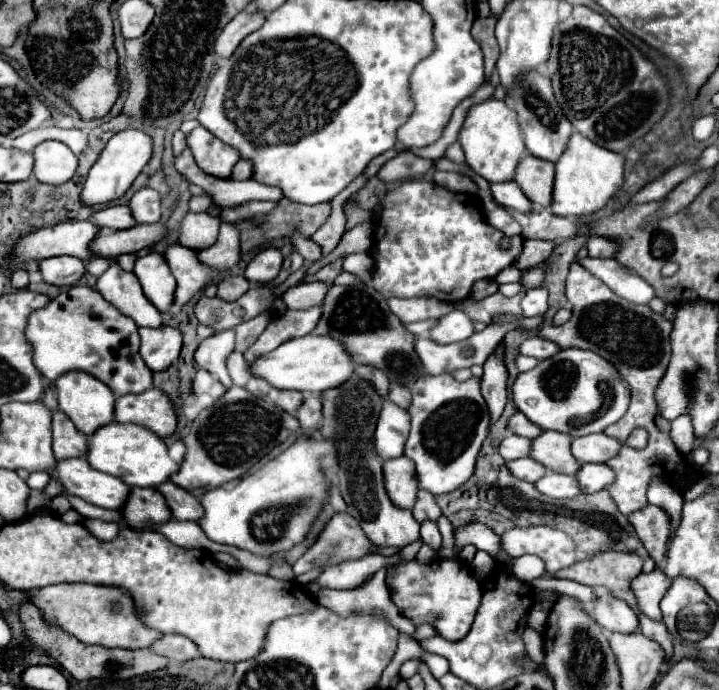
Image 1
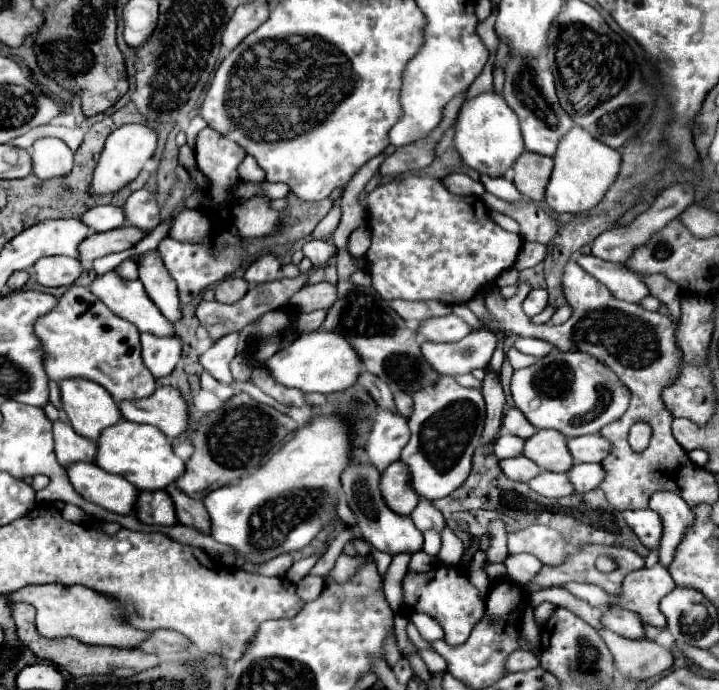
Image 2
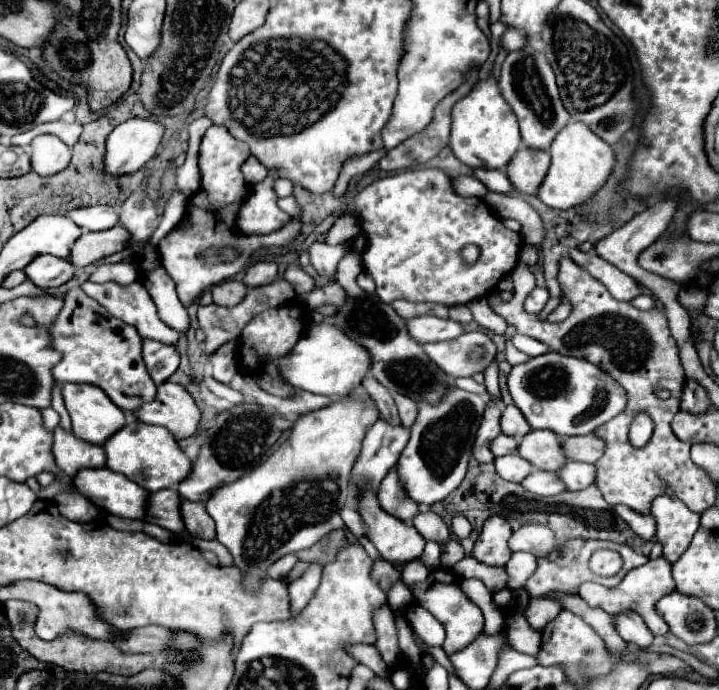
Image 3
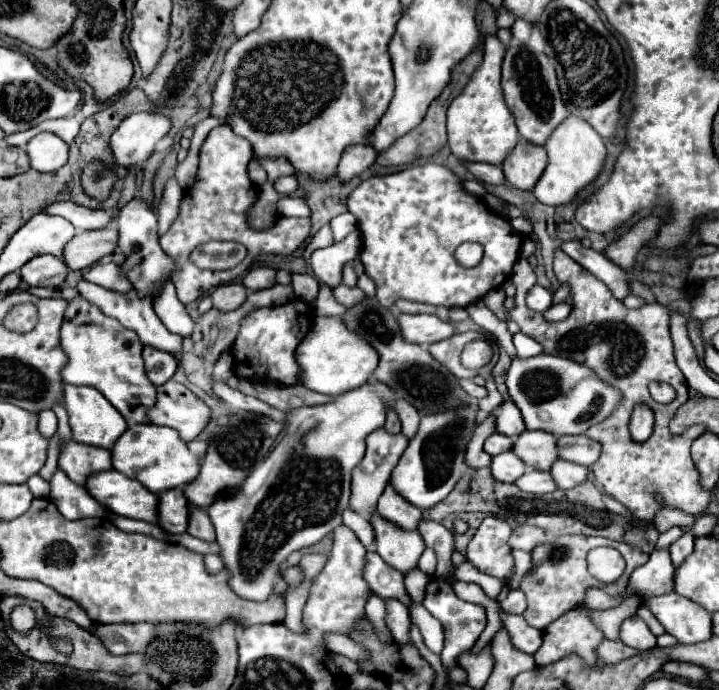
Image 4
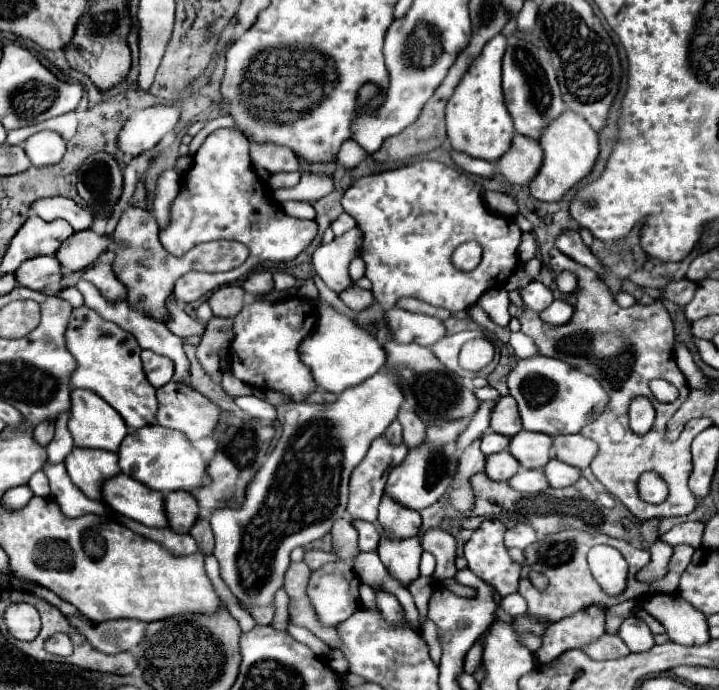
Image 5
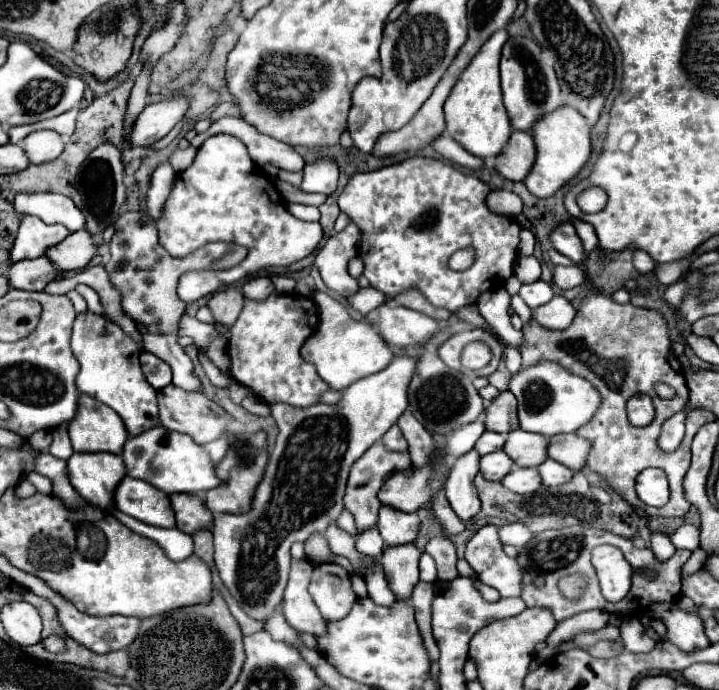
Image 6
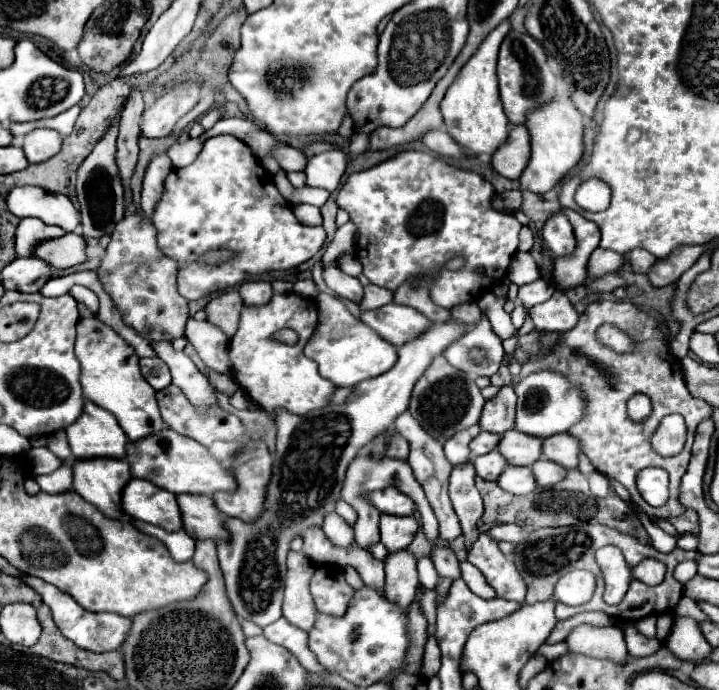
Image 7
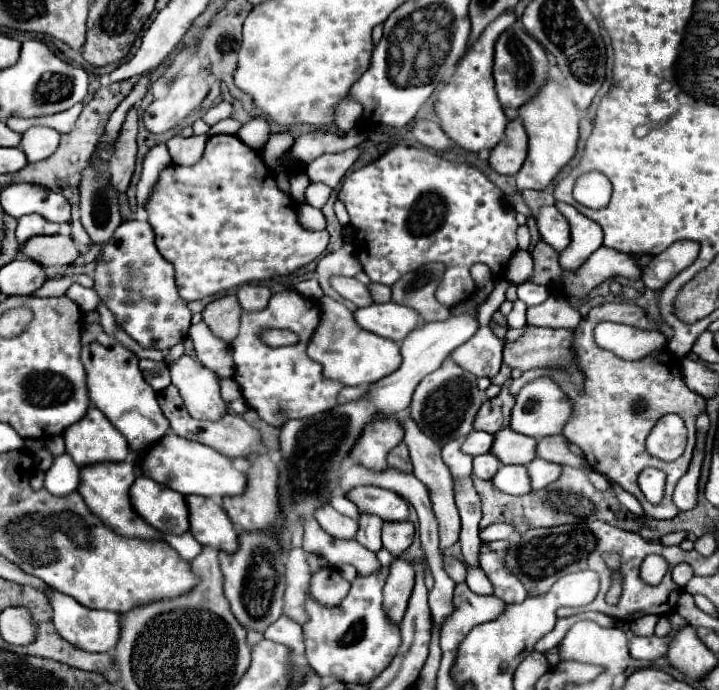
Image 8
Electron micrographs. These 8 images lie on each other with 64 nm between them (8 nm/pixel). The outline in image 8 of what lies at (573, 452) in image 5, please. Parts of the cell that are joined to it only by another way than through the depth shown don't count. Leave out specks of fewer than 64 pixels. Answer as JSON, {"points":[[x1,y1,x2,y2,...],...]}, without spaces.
{"points":[[544,436,536,444,536,456,554,464,566,464,574,468,584,468,584,458,568,450,568,440,560,436]]}

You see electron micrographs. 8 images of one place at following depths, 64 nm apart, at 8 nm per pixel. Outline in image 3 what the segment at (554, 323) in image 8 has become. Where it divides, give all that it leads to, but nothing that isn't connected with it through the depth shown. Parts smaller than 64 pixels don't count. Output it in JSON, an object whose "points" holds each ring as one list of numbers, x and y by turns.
{"points":[[562,300,560,306,546,320,548,322,562,322,564,318,568,318,568,314,570,314,570,304,568,304,568,300]]}

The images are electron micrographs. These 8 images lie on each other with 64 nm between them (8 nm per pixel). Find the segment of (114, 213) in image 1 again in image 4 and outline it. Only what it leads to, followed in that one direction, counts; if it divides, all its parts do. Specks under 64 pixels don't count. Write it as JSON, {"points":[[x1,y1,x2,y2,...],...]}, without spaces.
{"points":[[52,202,42,208,44,214,48,216,62,216,68,222,74,224,78,232,82,230,98,230,104,228,110,222,110,214,104,210,90,210,84,206,78,206,74,202]]}

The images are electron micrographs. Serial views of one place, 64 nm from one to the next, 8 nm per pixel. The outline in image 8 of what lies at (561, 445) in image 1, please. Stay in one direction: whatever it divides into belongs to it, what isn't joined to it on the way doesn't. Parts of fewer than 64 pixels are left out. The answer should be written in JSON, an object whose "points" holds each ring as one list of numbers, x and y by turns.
{"points":[[504,428,494,434,494,444,490,452,502,464,528,464,536,458,536,440]]}

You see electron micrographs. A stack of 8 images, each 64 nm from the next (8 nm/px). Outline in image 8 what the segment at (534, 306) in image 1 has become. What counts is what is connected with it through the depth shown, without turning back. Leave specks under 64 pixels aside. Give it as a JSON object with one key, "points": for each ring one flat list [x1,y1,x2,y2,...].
{"points":[[524,282,518,286,518,298,526,304,526,306,536,306,542,304,546,298,550,296,546,286,534,284,534,282]]}

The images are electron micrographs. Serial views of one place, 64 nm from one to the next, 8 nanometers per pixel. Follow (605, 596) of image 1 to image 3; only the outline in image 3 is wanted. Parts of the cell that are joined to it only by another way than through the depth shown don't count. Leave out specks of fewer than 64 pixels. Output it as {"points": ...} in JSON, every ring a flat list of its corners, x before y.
{"points":[[622,612,616,616,616,630,624,642,636,648,650,648,654,642,652,632,636,612]]}

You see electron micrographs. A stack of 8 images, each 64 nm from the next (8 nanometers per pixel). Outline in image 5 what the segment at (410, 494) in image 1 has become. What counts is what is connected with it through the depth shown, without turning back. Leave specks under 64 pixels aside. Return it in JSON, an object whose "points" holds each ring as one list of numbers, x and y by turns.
{"points":[[388,496,380,502,380,516,378,516,380,532,382,536,390,540,406,540,418,534,420,530,420,514,412,512,408,508,400,508,394,500,388,500]]}

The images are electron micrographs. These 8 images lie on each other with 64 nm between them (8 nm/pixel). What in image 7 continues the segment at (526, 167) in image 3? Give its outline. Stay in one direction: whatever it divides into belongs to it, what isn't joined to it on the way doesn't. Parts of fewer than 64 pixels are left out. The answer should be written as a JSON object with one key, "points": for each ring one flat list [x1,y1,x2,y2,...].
{"points":[[510,126,508,140,492,154,492,166,500,176,516,180,530,158,530,134,526,126]]}

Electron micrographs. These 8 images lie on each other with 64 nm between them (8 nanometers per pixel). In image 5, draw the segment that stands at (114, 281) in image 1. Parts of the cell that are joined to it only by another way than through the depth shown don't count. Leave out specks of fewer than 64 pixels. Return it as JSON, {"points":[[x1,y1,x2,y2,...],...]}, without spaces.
{"points":[[78,282,76,288,82,292,82,296,84,296,88,308,92,308,94,312,98,312,104,320,116,322,116,324,122,326,124,330,132,332,132,334,136,336,140,348,152,350,152,352,156,352,156,354,160,354,160,356,168,356,168,358,174,362,174,380,180,382,180,384,190,384,190,360,188,360,186,354,184,354,184,348,182,348,184,340,182,340,182,338,178,338,176,334,172,334,164,324,160,324,160,322,156,322,156,320,148,320,148,316,144,316,144,314,140,314,140,312,128,308,126,300,124,300,124,302,118,302,118,304,110,304,108,300,104,300,104,296,98,292,98,288,92,286,90,282]]}

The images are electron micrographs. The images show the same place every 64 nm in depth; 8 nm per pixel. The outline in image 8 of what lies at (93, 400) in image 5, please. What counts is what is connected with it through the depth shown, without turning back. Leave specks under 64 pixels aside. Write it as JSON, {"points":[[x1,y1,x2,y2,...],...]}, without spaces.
{"points":[[94,406,80,422,68,426,62,436,66,452,80,468,98,462,122,462,130,456,124,436,120,436,110,420]]}

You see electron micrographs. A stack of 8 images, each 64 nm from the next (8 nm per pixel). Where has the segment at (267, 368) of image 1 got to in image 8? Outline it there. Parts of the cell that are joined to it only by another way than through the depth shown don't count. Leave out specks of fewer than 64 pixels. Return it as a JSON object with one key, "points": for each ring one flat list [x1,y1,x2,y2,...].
{"points":[[328,296,322,298,320,306,322,318,308,344,308,356,324,366,324,376,328,376,330,380,338,380,344,386,370,386,400,368,400,346,394,340,376,336,360,328,354,322,352,312,344,304]]}

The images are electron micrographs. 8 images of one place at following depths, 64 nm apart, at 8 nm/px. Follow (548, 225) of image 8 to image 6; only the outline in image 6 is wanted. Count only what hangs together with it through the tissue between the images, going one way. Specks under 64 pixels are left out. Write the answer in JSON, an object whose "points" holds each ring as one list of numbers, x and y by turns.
{"points":[[564,220,560,222,552,234,550,234,550,244,554,250,558,250,560,254,568,256,572,262,584,262,586,260,586,252,582,250,582,244,580,244,580,238,574,230,574,226]]}

